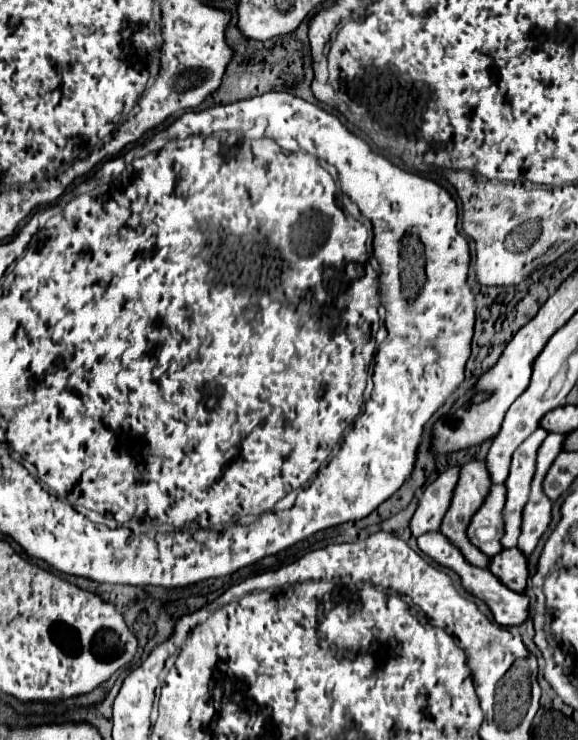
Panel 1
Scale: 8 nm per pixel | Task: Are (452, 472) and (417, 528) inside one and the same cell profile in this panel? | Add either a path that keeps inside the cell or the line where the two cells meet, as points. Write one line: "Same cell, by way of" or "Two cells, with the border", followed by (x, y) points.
Same cell, by way of (436, 505), (415, 526)

